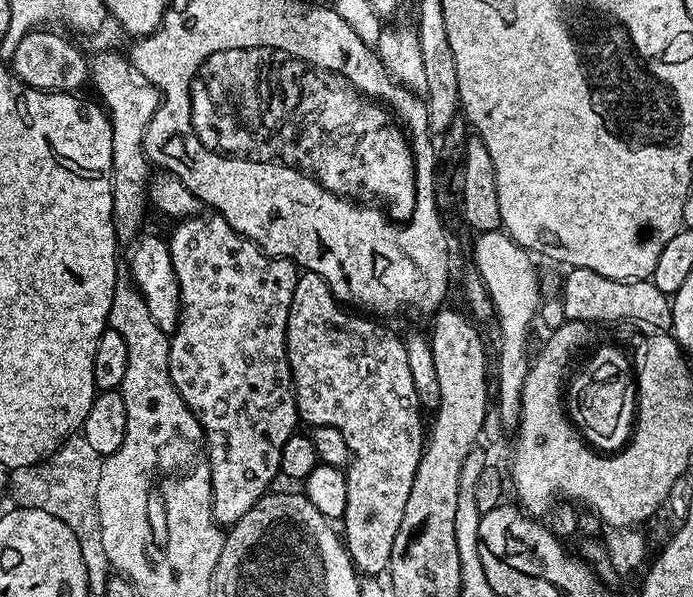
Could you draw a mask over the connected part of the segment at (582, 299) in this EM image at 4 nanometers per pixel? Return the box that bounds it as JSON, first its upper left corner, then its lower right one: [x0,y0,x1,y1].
[564,268,672,330]

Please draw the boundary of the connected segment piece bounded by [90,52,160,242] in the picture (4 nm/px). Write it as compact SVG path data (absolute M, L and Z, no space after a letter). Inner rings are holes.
M100 52L96 57L91 57L90 60L90 84L96 87L96 92L100 97L98 97L99 103L103 105L105 109L110 113L110 119L112 121L112 221L116 227L116 235L121 241L127 242L132 239L133 236L137 235L141 231L140 223L144 220L144 207L148 208L149 201L149 180L148 171L150 171L150 165L147 156L144 155L144 131L146 126L150 122L150 118L154 114L154 110L160 105L160 93L157 92L154 85L147 83L139 78L137 78L130 71L130 60L127 55L119 56L116 52Z

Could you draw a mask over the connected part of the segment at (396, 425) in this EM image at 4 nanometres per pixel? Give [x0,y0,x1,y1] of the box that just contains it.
[286,270,426,575]

